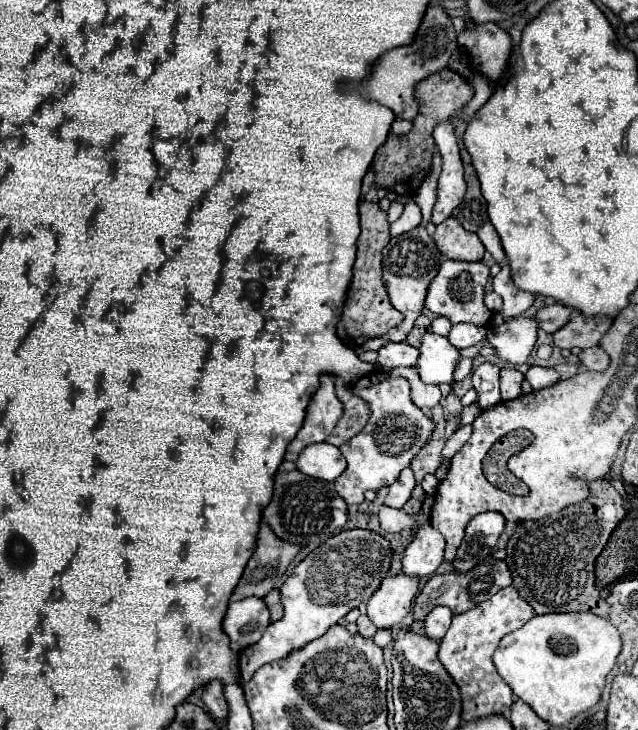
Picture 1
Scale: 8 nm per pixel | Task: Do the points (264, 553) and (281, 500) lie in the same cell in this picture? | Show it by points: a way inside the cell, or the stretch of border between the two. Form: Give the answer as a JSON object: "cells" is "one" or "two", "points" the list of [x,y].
{"cells":"two","points":[[261,522],[269,525],[271,532],[278,539],[301,545],[301,547]]}

